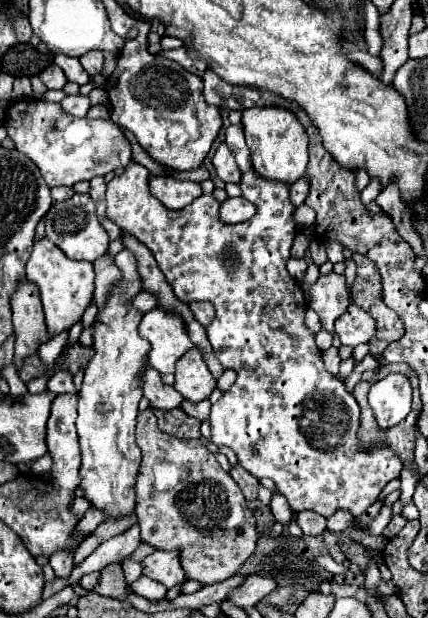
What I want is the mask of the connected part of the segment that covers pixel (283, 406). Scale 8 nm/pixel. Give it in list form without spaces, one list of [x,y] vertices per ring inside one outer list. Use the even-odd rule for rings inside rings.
[[[241,124],[229,126],[225,136],[225,144],[233,150],[241,170],[239,188],[243,198],[253,202],[257,208],[253,218],[241,224],[223,224],[217,216],[219,202],[213,196],[199,196],[183,210],[169,210],[149,194],[149,170],[137,162],[129,164],[121,176],[115,176],[107,184],[107,216],[119,228],[139,238],[153,252],[159,266],[163,266],[167,282],[181,302],[207,300],[215,306],[217,314],[207,326],[207,336],[223,368],[233,368],[237,372],[237,380],[223,394],[223,398],[211,406],[211,440],[217,446],[229,446],[237,454],[239,464],[243,464],[243,468],[253,476],[271,478],[277,486],[277,492],[287,498],[293,512],[313,510],[329,518],[335,510],[343,508],[353,516],[359,516],[377,500],[389,480],[399,478],[403,464],[389,448],[381,448],[377,454],[367,454],[361,450],[357,440],[359,404],[355,402],[353,394],[345,390],[343,382],[325,370],[321,350],[313,340],[315,336],[303,324],[307,300],[297,280],[293,280],[285,270],[285,262],[289,260],[289,250],[297,234],[293,222],[295,206],[287,196],[289,186],[259,180],[259,176],[251,172],[251,160],[247,156],[249,148],[243,140]]]

